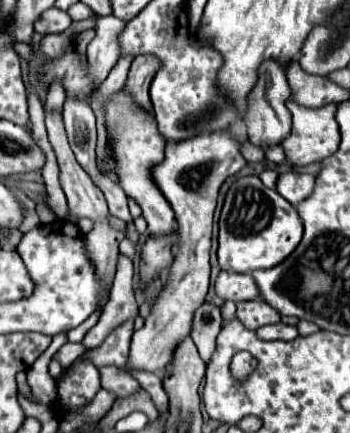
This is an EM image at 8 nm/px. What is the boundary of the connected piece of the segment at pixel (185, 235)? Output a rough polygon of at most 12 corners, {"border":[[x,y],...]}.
{"border":[[228,132],[168,142],[152,170],[178,246],[130,368],[164,372],[208,292],[222,182],[246,166]]}

